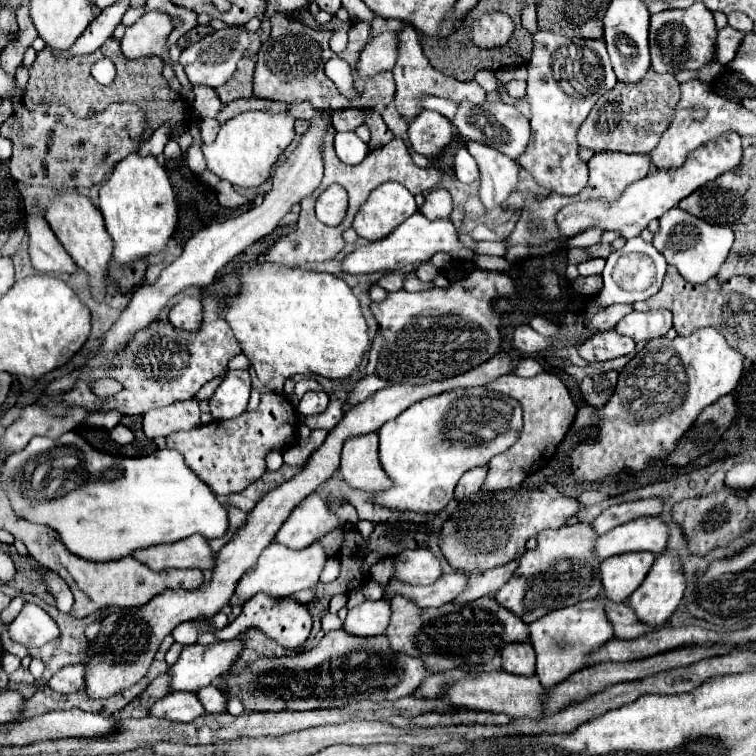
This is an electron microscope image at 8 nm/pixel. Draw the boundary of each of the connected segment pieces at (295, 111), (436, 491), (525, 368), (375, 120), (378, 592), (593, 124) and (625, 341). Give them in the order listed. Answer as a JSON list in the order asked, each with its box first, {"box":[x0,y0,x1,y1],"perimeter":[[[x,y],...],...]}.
[{"box":[291,103,315,119],"perimeter":[[[293,103],[291,105],[291,115],[295,117],[295,119],[311,119],[311,117],[315,117],[315,109],[313,109],[313,105],[311,103]]]},{"box":[373,387,521,513],"perimeter":[[[487,387],[453,389],[451,393],[439,393],[417,401],[405,409],[399,417],[387,421],[379,429],[379,459],[385,473],[391,477],[393,487],[373,495],[373,499],[389,509],[435,513],[441,511],[451,499],[461,475],[473,467],[487,465],[495,455],[509,449],[521,433],[521,405],[513,397],[495,393]]]},{"box":[513,357,543,377],"perimeter":[[[525,357],[523,361],[519,361],[519,365],[515,365],[515,369],[513,369],[513,373],[519,377],[535,377],[541,371],[543,371],[543,367],[531,357]]]},{"box":[365,109,393,151],"perimeter":[[[373,109],[365,111],[365,125],[371,131],[371,141],[369,141],[369,149],[371,151],[393,139],[393,133],[387,129],[383,117],[377,111],[373,111]]]},{"box":[363,581,383,599],"perimeter":[[[367,581],[365,587],[363,587],[363,593],[365,593],[365,599],[383,599],[383,589],[377,581]]]},{"box":[577,69,679,153],"perimeter":[[[653,69],[639,83],[617,83],[591,109],[589,117],[577,131],[577,143],[595,153],[623,151],[649,153],[659,143],[667,123],[673,121],[675,105],[679,103],[679,83],[671,73],[655,73]]]},{"box":[577,329,635,363],"perimeter":[[[611,329],[611,331],[595,333],[591,341],[583,341],[583,345],[579,345],[577,349],[585,361],[593,363],[593,361],[607,361],[607,359],[615,359],[621,355],[629,355],[635,349],[635,341]]]}]

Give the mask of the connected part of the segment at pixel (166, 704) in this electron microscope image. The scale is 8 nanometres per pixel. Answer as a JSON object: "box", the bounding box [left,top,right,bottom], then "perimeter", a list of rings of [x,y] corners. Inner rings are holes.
{"box":[151,693,205,723],"perimeter":[[[169,693],[163,701],[157,701],[151,707],[151,715],[159,719],[191,723],[193,719],[205,713],[197,693]]]}

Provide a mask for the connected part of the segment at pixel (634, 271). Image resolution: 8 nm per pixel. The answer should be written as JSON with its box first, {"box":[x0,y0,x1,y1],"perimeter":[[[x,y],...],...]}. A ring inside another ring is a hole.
{"box":[589,237,667,307],"perimeter":[[[641,237],[629,239],[625,243],[625,247],[613,251],[607,257],[607,265],[601,273],[603,289],[593,299],[593,303],[589,303],[589,307],[611,307],[615,303],[631,303],[633,305],[637,301],[649,299],[653,293],[659,291],[663,277],[665,277],[665,269],[667,269],[665,257],[651,243],[645,243]],[[623,261],[625,261],[625,265],[623,265]],[[617,267],[619,267],[619,271],[617,271]],[[627,271],[631,271],[631,273],[627,273]]]}

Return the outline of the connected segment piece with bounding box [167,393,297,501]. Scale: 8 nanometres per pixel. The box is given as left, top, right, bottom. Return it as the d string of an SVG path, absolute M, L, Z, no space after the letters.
M263 393L257 411L241 413L229 421L213 421L209 425L199 425L189 431L171 433L167 437L167 447L177 449L185 465L211 487L219 501L231 493L247 489L265 473L265 455L273 449L285 449L295 441L297 411L291 401L279 393Z

